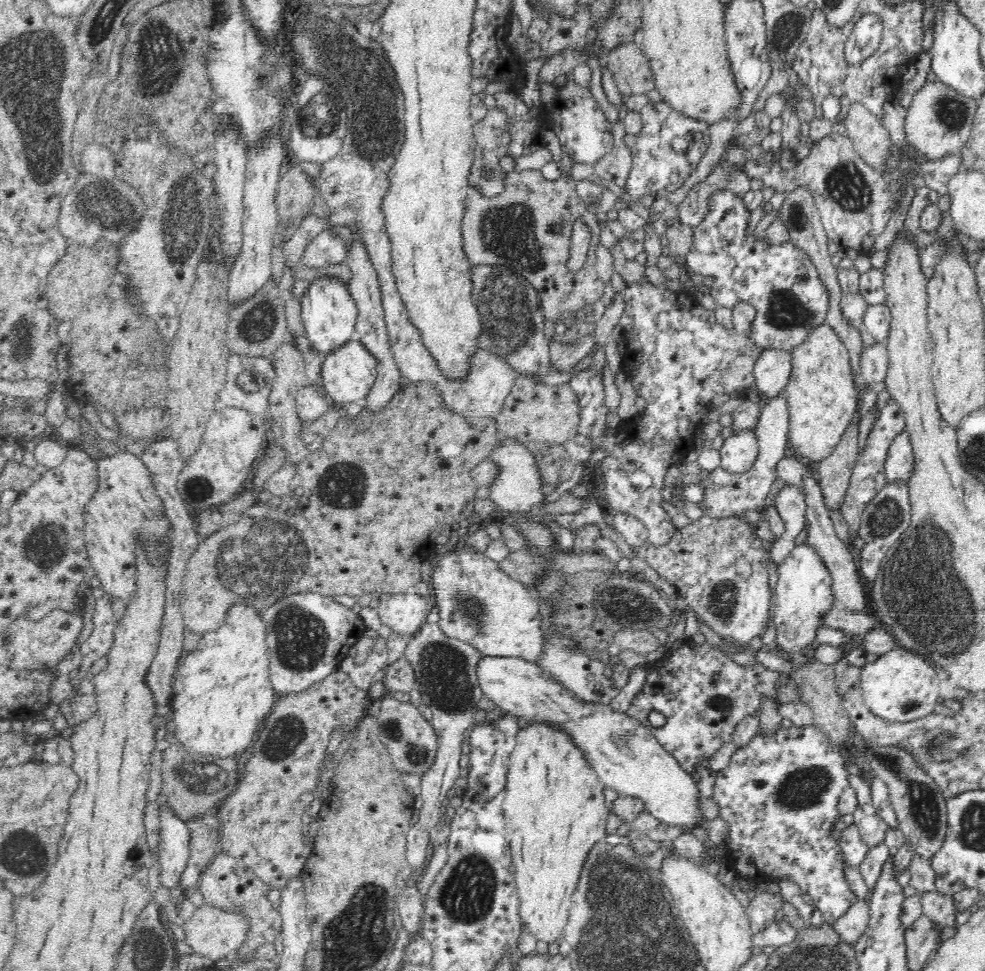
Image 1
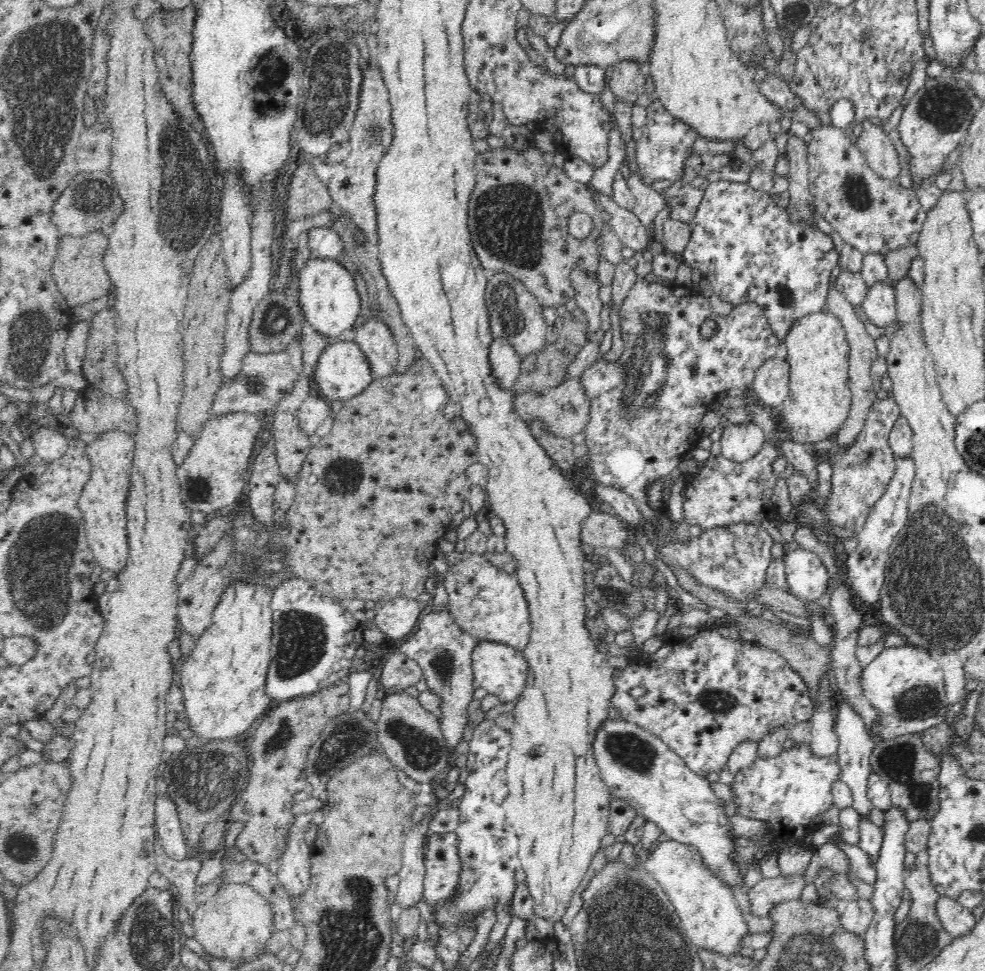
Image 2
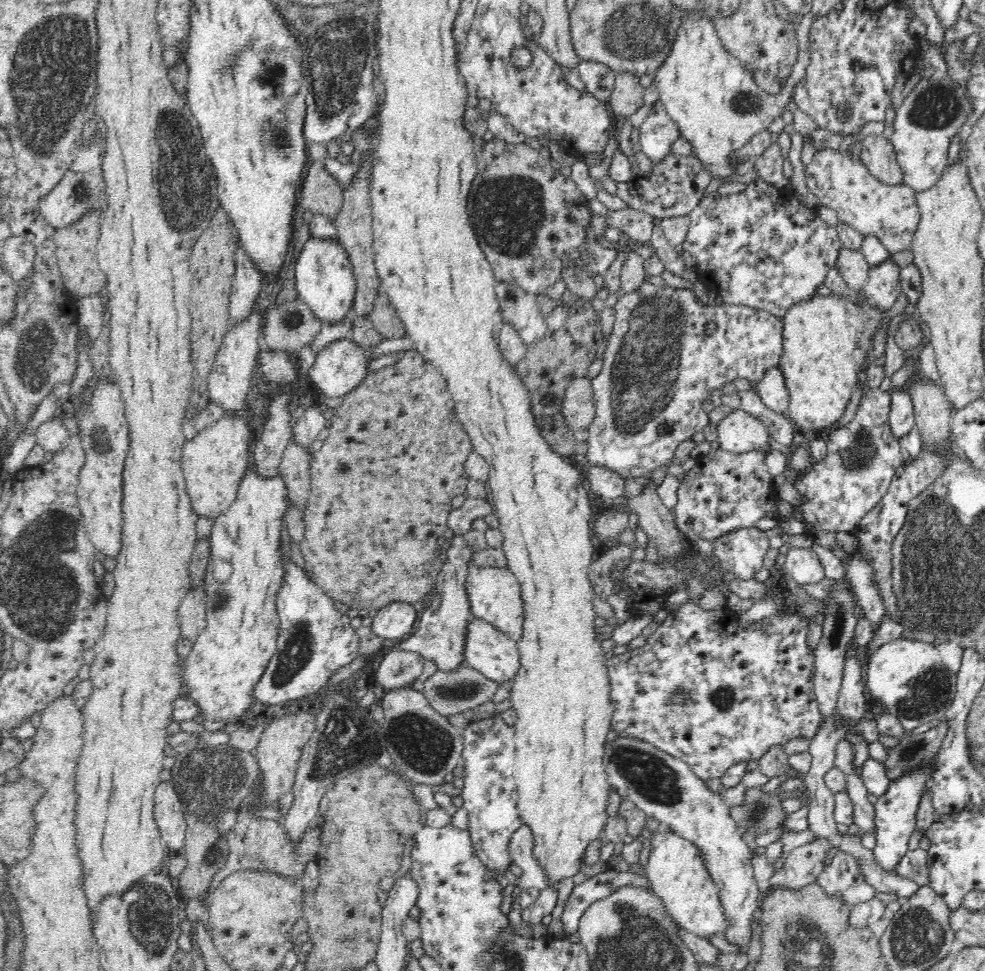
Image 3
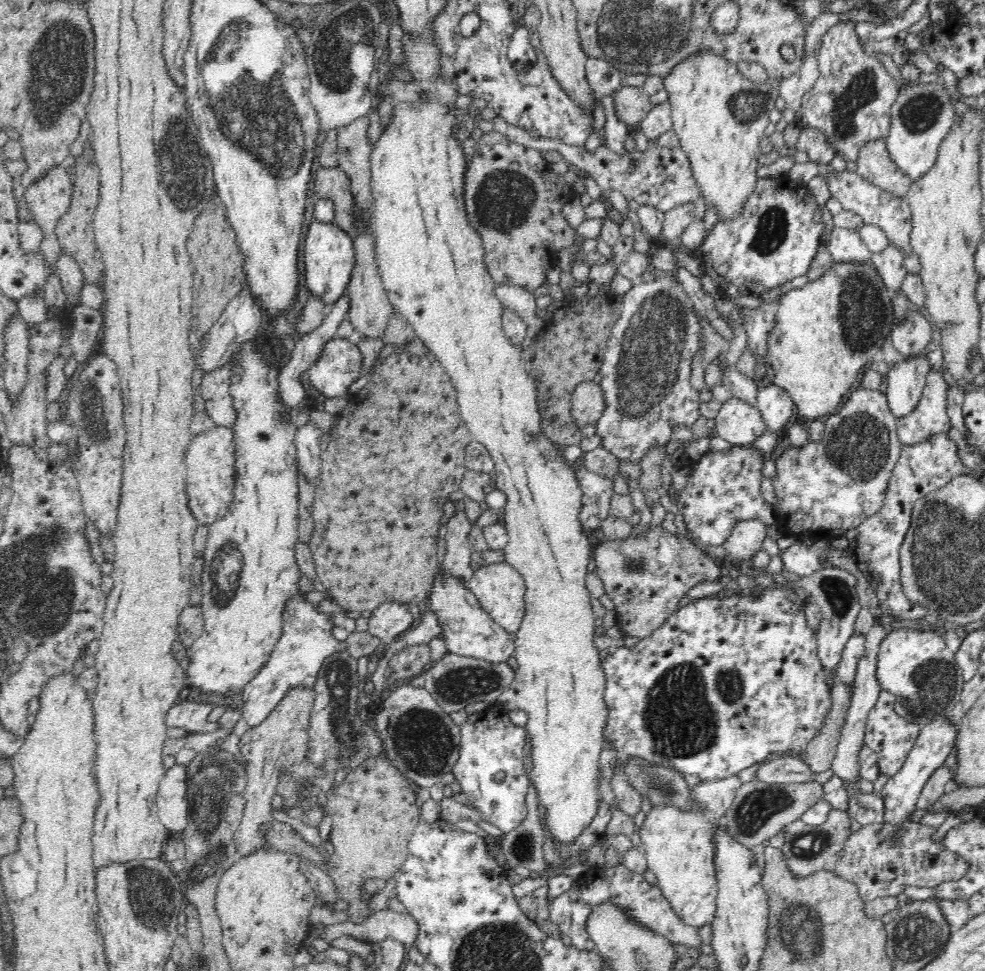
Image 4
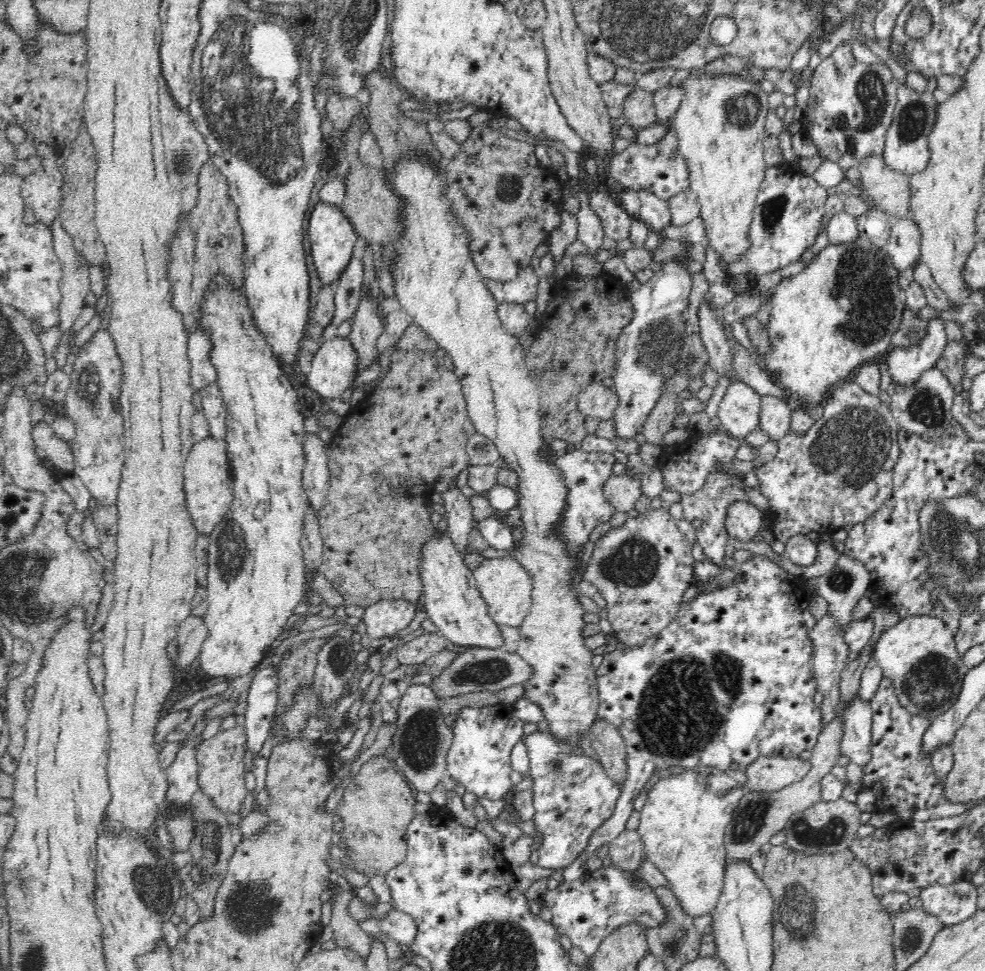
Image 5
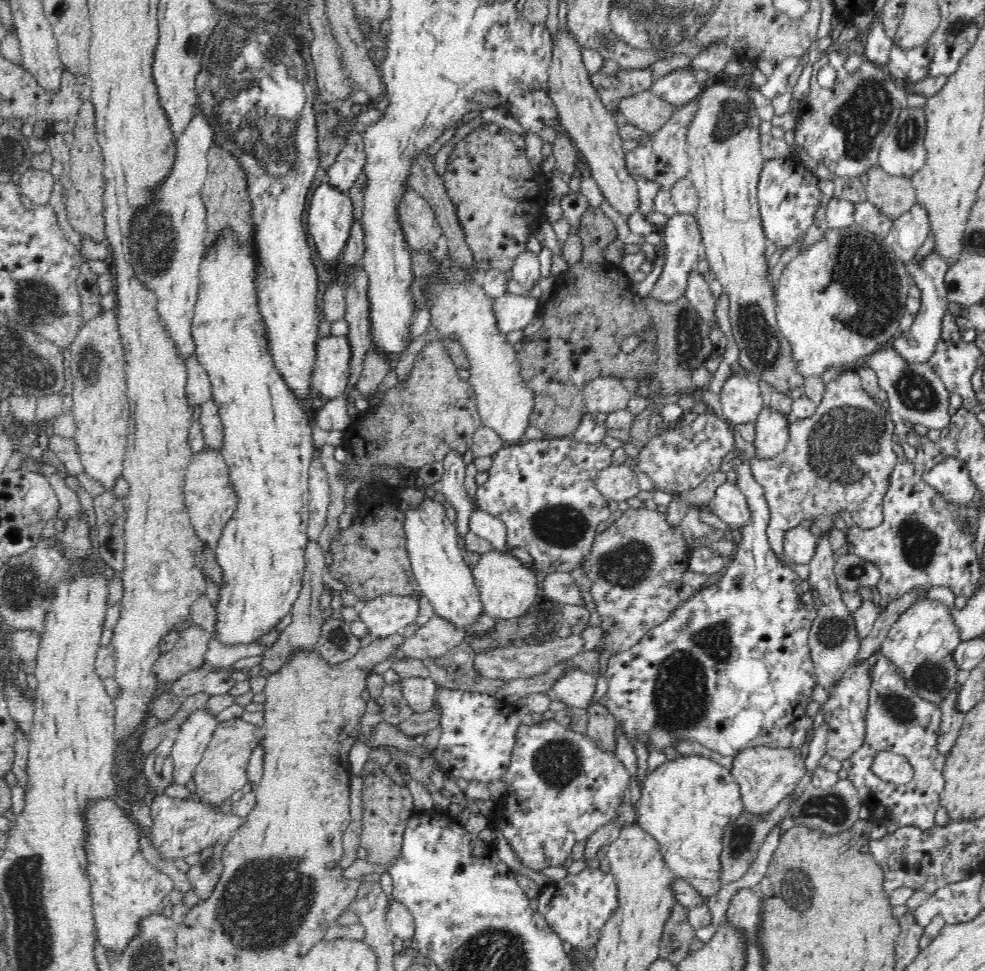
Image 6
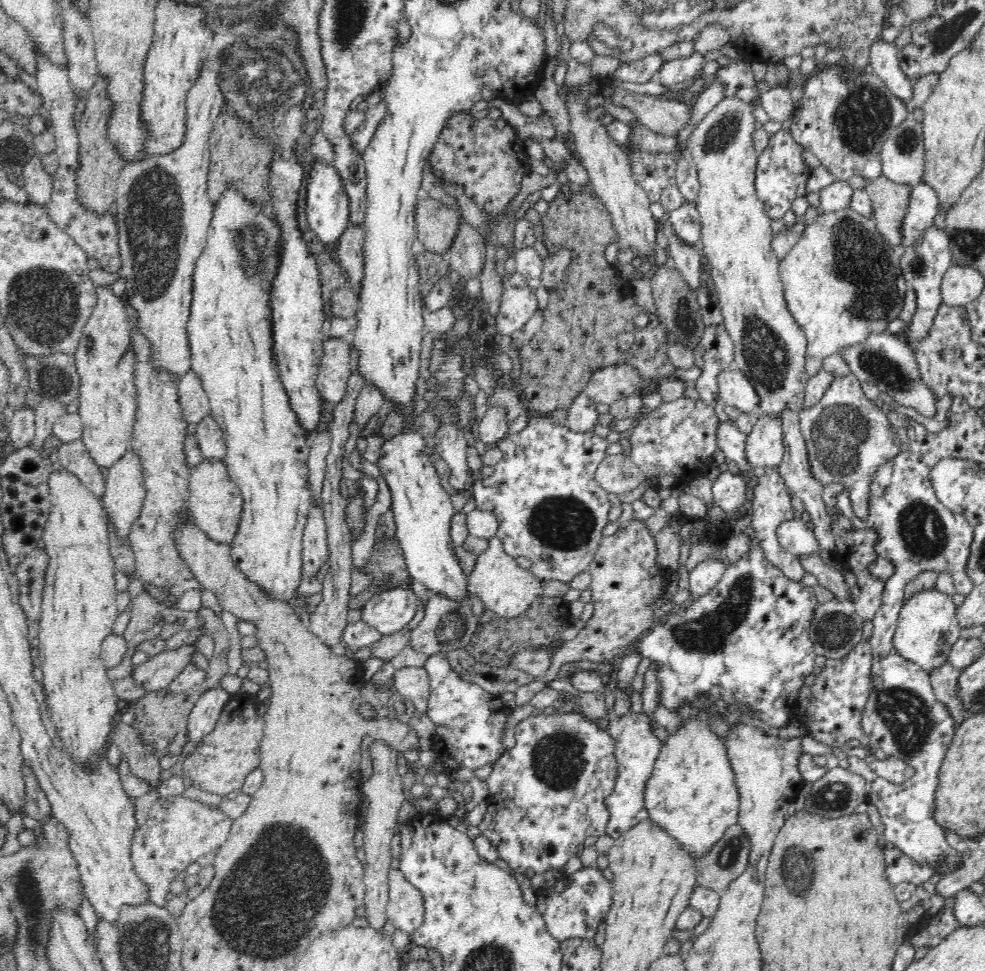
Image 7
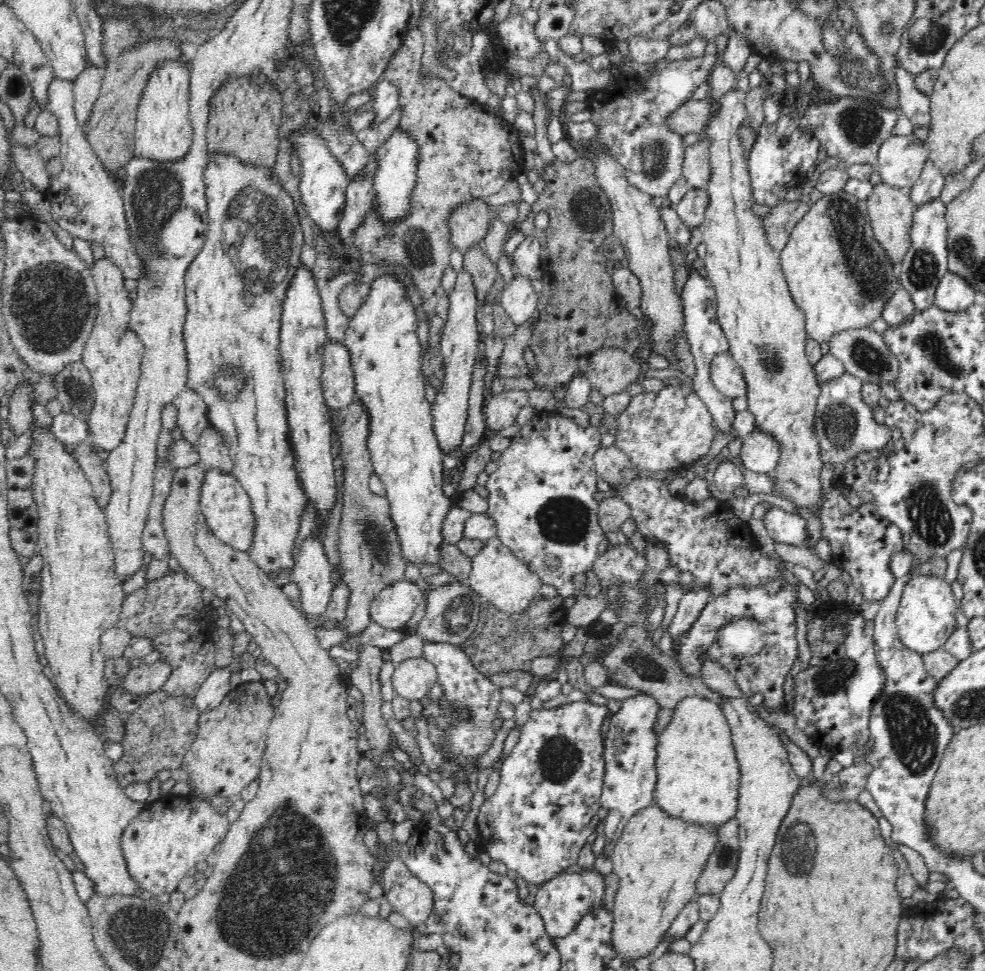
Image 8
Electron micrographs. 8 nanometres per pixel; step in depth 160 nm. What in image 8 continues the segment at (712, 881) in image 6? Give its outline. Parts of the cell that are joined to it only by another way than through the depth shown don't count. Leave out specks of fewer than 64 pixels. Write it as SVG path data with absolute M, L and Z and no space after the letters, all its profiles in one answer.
M687 696L674 708L672 721L658 735L657 782L653 803L670 817L718 830L735 818L739 798L740 770L720 705L700 696Z

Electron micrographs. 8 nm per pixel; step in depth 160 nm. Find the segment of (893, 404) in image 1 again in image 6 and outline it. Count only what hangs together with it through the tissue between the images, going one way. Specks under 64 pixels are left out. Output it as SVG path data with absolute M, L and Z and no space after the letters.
M846 370L832 380L832 382L828 382L828 384L825 385L823 397L822 402L817 406L817 409L812 416L805 419L794 418L790 420L789 439L782 451L772 456L772 458L758 458L756 456L749 461L750 473L752 473L754 480L762 485L762 490L771 512L769 525L767 526L768 541L770 541L770 547L772 547L774 554L776 554L783 563L785 560L785 554L783 553L783 538L786 536L786 531L797 526L809 525L816 516L830 516L830 518L834 520L835 518L840 518L844 511L848 511L848 514L850 514L859 528L862 528L863 530L877 528L883 521L883 498L888 492L893 468L895 467L895 464L901 460L900 451L897 446L898 437L895 434L897 426L893 423L886 405L881 403L876 397L870 396L864 391L860 375L858 375L856 370Z

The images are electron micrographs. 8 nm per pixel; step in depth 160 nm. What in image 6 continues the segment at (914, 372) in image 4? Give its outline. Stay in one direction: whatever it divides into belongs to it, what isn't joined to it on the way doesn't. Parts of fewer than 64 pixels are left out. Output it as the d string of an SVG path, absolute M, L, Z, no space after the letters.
M932 253L926 256L920 264L917 264L914 259L908 262L906 270L909 272L912 282L921 291L921 306L919 312L915 315L912 328L893 339L891 346L904 361L910 364L928 363L936 350L936 344L938 344L942 334L944 318L946 318L952 304L948 300L945 286L945 275L949 270L949 265L938 254Z

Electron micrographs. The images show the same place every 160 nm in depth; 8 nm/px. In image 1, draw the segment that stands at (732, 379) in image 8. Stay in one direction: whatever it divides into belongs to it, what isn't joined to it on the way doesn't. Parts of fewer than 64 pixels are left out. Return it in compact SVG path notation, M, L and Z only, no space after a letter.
M753 430L735 431L724 439L719 449L720 467L728 474L735 475L746 472L758 456L758 443Z

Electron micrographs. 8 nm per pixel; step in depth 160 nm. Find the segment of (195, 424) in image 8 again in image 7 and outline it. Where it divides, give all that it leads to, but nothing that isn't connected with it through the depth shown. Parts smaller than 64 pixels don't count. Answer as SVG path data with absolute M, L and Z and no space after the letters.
M188 368L188 372L179 378L178 389L181 411L188 423L196 424L204 416L210 414L211 406L209 405L208 394L204 391L202 381L194 370Z

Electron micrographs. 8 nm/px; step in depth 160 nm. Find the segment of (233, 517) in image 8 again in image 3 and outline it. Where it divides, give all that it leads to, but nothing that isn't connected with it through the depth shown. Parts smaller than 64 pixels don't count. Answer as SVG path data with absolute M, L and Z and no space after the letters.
M226 416L204 428L192 442L185 441L181 467L193 512L215 519L235 501L248 468L250 427L248 416Z

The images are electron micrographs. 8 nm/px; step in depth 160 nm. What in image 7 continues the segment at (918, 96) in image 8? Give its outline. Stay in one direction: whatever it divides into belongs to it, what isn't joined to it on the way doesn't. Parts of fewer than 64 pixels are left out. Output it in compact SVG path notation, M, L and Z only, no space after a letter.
M878 38L870 48L868 67L877 73L886 85L886 88L894 96L901 98L904 102L912 96L913 81L906 77L898 63L898 50L894 43L888 43Z

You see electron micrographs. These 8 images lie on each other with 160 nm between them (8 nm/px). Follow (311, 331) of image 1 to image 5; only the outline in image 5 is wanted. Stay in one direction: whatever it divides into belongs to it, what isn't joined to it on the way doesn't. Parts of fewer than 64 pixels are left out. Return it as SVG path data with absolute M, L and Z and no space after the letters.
M322 201L316 204L311 214L306 241L312 249L314 266L316 266L316 273L322 282L322 287L334 286L340 280L342 272L346 270L346 266L350 264L353 254L357 252L360 245L352 223L346 219L340 206L334 207L334 205L328 205Z

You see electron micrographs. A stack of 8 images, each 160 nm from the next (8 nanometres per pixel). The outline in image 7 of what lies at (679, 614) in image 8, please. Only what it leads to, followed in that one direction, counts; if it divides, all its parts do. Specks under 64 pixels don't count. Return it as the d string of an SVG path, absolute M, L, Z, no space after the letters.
M708 558L702 560L690 569L689 572L689 591L691 600L704 596L708 590L716 586L718 580L722 578L728 563L724 559Z

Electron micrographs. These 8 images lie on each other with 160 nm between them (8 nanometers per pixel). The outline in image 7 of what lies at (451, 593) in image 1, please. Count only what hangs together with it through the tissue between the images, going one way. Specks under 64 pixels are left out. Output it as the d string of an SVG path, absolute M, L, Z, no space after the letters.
M497 536L489 540L489 547L477 556L474 568L468 574L471 592L477 594L486 609L505 617L524 612L541 591L541 581L530 569L518 566L516 559L506 554Z

